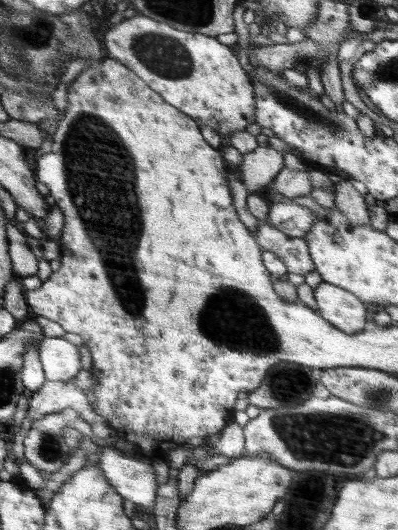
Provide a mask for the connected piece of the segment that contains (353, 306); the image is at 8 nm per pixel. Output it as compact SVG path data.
M324 281L314 288L314 296L317 311L333 327L354 334L369 325L364 302L350 291Z

